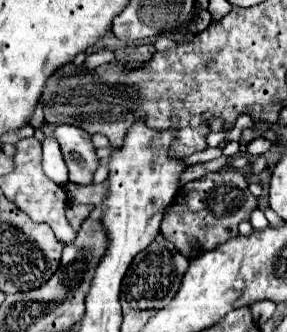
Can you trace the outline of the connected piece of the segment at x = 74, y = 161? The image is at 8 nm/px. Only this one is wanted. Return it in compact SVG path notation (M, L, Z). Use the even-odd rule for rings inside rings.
M54 125L52 137L58 141L64 161L70 171L70 181L88 185L98 167L98 159L94 155L94 145L90 141L90 133L74 125Z

